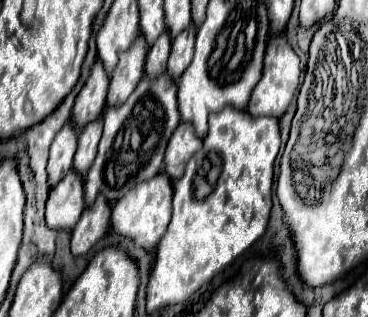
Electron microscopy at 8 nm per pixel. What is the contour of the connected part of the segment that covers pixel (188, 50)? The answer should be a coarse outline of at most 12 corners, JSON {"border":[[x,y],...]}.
{"border":[[196,26],[174,38],[168,74],[174,80],[192,62]]}

